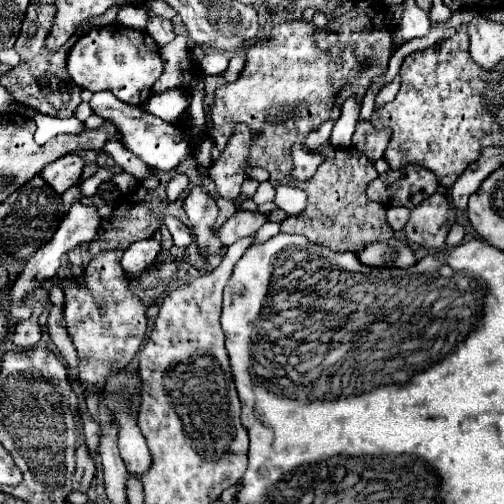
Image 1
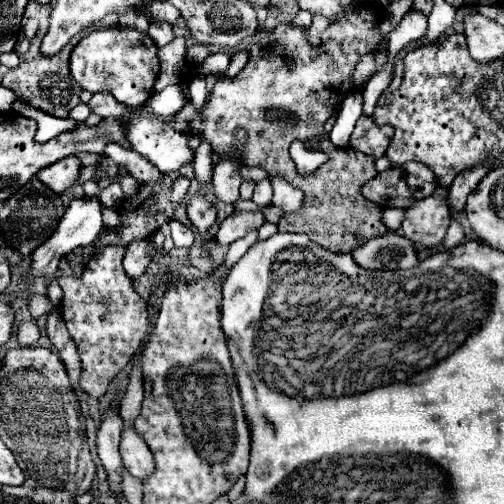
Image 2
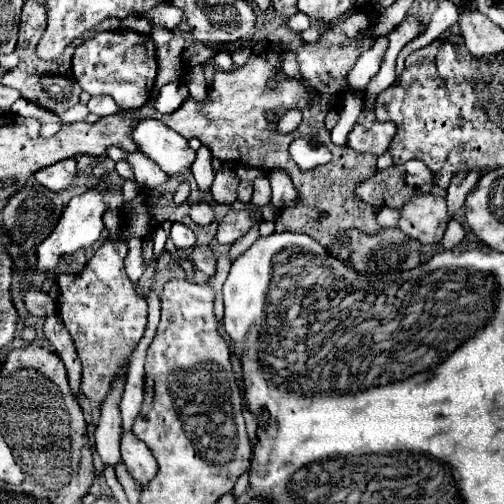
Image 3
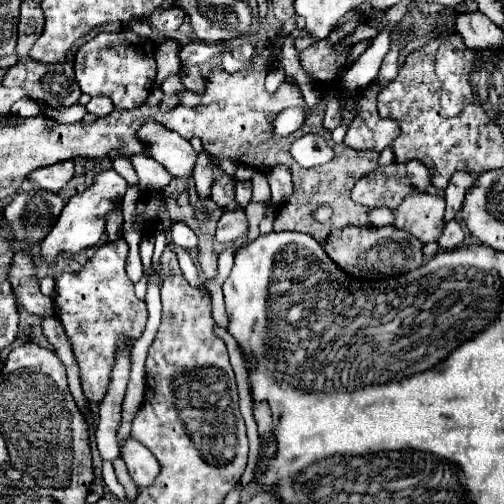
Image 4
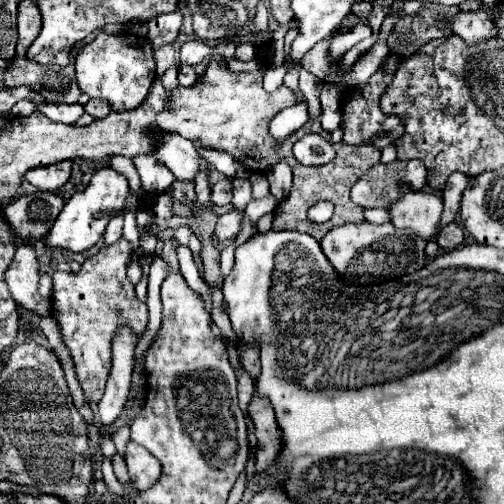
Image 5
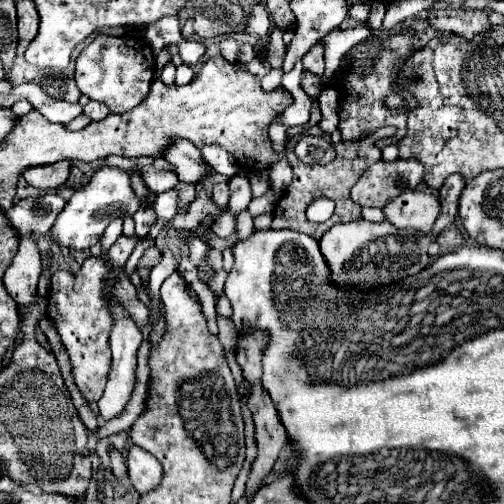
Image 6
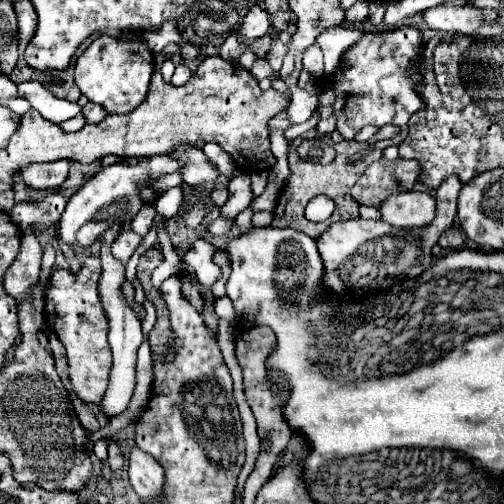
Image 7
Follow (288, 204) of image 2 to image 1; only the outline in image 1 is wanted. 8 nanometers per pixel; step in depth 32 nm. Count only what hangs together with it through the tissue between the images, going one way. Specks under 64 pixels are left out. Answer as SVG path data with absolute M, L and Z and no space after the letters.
M276 184L274 204L286 214L298 214L300 208L306 208L306 194L304 190L294 188L290 184Z

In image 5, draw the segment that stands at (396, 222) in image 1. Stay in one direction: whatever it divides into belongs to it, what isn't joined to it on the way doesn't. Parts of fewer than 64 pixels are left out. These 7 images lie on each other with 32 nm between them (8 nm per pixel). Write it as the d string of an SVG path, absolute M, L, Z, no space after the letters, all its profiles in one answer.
M366 208L364 218L372 224L384 224L384 222L388 222L388 212L382 208Z

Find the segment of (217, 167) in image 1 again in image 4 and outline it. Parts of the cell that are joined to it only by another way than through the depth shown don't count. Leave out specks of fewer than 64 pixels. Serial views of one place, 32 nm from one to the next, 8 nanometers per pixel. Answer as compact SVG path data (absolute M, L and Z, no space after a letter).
M222 174L214 186L211 187L210 198L218 204L218 206L228 206L234 202L234 184L236 184L236 178L232 176L226 176Z

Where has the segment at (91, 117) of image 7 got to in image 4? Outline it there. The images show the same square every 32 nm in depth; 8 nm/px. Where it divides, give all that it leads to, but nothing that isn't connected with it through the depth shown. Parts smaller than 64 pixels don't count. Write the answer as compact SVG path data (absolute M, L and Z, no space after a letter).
M98 96L98 98L92 98L92 100L86 104L86 110L88 110L90 114L94 114L96 118L104 118L104 116L108 116L114 108L112 108L112 100Z

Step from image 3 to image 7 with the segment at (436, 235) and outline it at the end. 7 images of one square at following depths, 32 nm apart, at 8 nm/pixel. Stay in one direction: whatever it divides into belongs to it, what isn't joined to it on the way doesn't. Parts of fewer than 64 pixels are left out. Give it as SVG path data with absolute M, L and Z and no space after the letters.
M418 190L388 196L388 200L380 202L378 206L382 220L396 228L414 228L430 224L434 210L436 210L434 196Z

